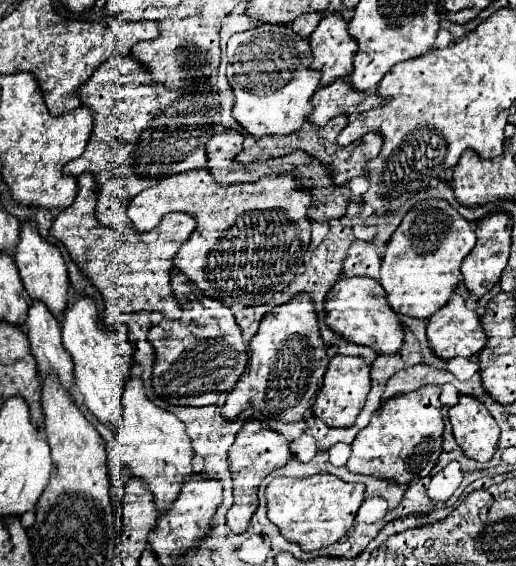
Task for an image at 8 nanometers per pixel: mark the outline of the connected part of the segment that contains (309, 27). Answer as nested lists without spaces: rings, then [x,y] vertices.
[[[321,11],[321,13],[311,13],[311,15],[301,15],[299,19],[295,19],[295,23],[291,23],[293,33],[297,33],[297,35],[303,37],[303,39],[309,39],[311,33],[315,31],[315,27],[319,25],[319,21],[323,19],[323,15],[325,15],[325,11]]]

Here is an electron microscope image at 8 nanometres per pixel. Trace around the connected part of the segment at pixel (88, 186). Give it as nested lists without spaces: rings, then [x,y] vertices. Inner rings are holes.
[[[81,175],[77,179],[77,199],[73,205],[63,209],[53,221],[51,235],[57,237],[69,251],[69,257],[75,261],[79,271],[101,291],[105,299],[103,323],[113,325],[115,315],[119,313],[139,313],[139,311],[159,311],[167,319],[179,319],[181,307],[171,291],[171,269],[173,257],[179,247],[187,241],[195,229],[195,219],[183,213],[165,215],[163,221],[149,233],[135,235],[127,241],[119,231],[103,227],[95,217],[97,203],[97,185],[91,175]]]

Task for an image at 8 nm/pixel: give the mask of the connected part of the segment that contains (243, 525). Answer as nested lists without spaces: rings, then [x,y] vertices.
[[[247,421],[243,425],[243,429],[239,431],[227,455],[229,455],[229,469],[231,469],[231,479],[233,479],[233,499],[235,499],[233,507],[227,513],[227,525],[231,527],[233,533],[245,533],[259,505],[257,489],[263,477],[267,477],[273,469],[283,467],[293,455],[289,451],[289,441],[281,433],[265,429],[259,421]]]

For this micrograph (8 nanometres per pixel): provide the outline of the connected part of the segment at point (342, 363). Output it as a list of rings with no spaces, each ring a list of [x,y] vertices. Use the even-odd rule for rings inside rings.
[[[335,355],[329,361],[329,367],[325,371],[325,381],[323,381],[323,387],[315,399],[313,415],[319,417],[329,427],[351,427],[351,423],[355,423],[359,411],[363,409],[369,389],[371,389],[369,365],[359,357]]]

